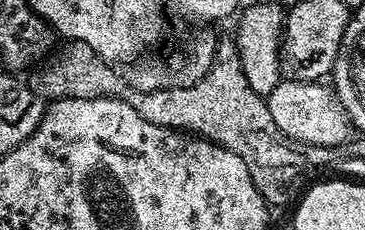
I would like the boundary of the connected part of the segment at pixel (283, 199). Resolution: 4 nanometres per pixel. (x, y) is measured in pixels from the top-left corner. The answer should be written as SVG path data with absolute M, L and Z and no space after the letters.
M226 35L223 41L215 44L209 71L191 85L144 91L134 88L125 76L118 77L118 72L110 62L100 59L100 55L96 55L96 51L92 51L92 47L86 43L66 41L33 66L25 74L24 80L35 95L50 101L118 97L130 104L141 117L148 119L148 123L156 123L156 127L177 129L222 145L244 159L244 167L248 167L248 175L252 175L256 191L260 191L270 207L286 205L290 200L293 202L300 191L297 188L302 183L301 177L309 171L310 165L326 161L332 155L330 147L291 141L276 127L266 106L266 98L256 95L248 79L244 79L233 36Z

